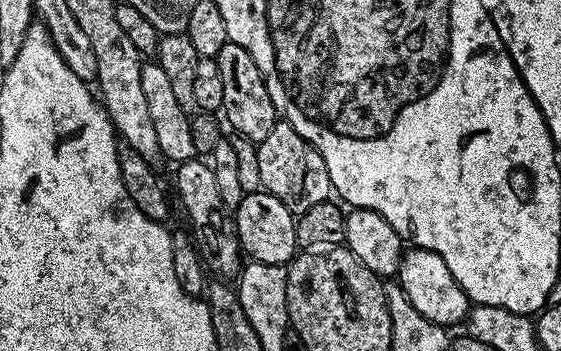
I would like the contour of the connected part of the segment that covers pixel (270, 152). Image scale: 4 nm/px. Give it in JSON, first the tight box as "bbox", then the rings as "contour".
{"bbox":[257,121,332,213],"contour":[[[276,121],[269,137],[257,145],[257,170],[261,172],[262,190],[281,200],[292,213],[313,209],[313,205],[332,198],[329,169],[321,153],[286,121]]]}

